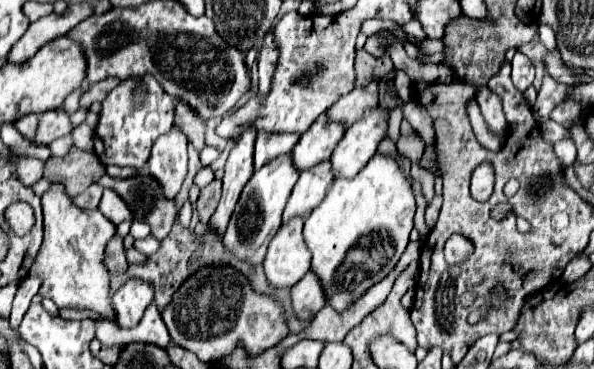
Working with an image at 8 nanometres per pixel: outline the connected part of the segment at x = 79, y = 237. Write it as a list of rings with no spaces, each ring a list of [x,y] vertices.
[[[52,184],[52,188],[42,196],[42,208],[44,208],[44,242],[30,268],[30,276],[42,278],[40,294],[44,298],[50,298],[58,308],[88,308],[106,316],[108,320],[114,320],[114,312],[108,298],[108,270],[102,264],[102,254],[106,242],[116,234],[116,226],[104,214],[100,214],[100,210],[76,208],[70,202],[62,184]]]

